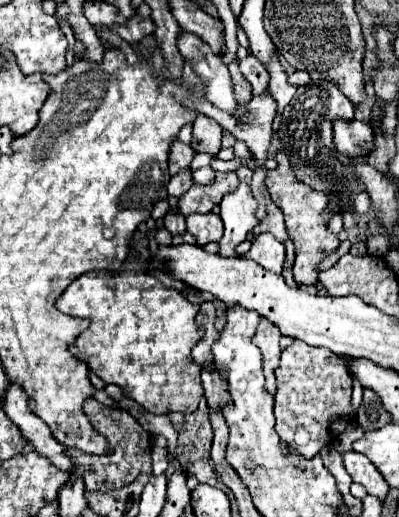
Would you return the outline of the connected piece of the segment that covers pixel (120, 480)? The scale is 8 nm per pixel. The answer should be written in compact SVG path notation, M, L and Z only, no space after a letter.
M88 399L84 403L84 413L92 421L94 429L104 435L110 443L110 453L104 457L88 459L88 465L74 465L72 477L82 477L86 491L112 491L120 489L124 485L130 485L138 475L150 475L152 473L152 461L150 461L150 433L142 429L142 425L126 411L122 409L110 409L98 403L96 399Z

